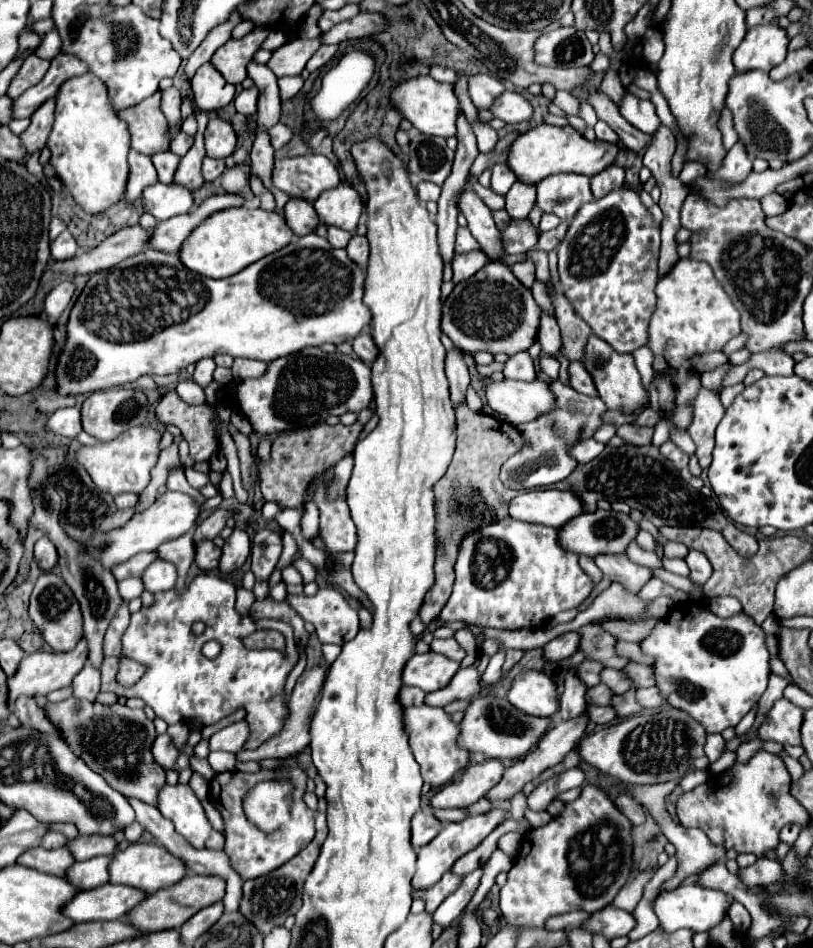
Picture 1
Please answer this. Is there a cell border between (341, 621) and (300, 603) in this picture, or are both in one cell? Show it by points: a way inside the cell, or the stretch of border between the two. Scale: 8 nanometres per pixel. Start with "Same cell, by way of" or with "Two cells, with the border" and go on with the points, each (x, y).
Same cell, by way of (317, 611)

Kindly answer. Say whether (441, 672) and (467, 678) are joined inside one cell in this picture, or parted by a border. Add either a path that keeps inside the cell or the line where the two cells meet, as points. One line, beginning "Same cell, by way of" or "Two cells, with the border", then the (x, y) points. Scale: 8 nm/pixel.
Two cells, with the border (426, 693), (439, 691), (442, 687), (446, 687), (450, 679), (456, 674), (456, 671), (461, 668)

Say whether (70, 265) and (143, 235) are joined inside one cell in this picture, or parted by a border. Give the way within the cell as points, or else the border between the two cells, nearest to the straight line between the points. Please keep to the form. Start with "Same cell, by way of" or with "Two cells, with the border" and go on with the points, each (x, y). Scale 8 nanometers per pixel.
Same cell, by way of (110, 251)

